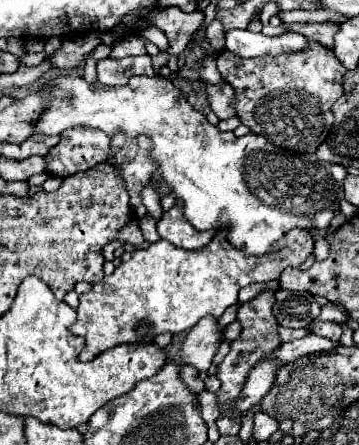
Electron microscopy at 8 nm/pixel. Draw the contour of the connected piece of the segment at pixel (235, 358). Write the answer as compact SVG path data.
M265 289L255 299L243 303L239 313L237 313L237 319L241 321L243 331L231 343L231 351L227 353L223 363L219 365L219 373L217 373L217 379L221 379L221 389L217 391L219 409L221 409L221 415L225 415L225 417L231 417L231 419L243 417L243 413L229 409L229 403L235 401L235 397L239 397L239 391L243 389L243 383L245 383L245 377L247 377L247 371L251 371L251 367L255 367L255 363L259 363L259 359L265 359L271 351L275 351L279 347L279 335L277 335L279 325L275 323L275 317L271 313L273 303L275 303L275 291Z

